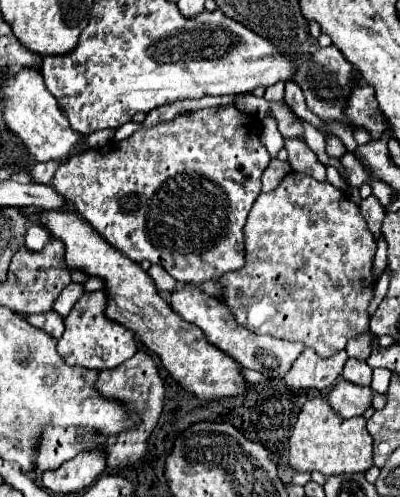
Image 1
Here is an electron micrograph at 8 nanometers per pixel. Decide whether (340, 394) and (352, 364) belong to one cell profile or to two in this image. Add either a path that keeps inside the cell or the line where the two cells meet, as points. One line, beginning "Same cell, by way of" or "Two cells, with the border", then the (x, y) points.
Two cells, with the border (341, 377), (343, 379), (346, 379), (347, 381), (350, 381), (351, 383), (355, 383), (355, 385), (365, 387), (371, 386)

